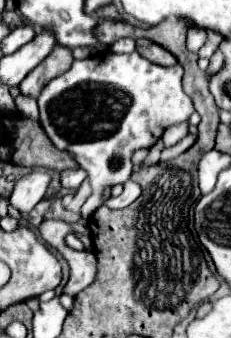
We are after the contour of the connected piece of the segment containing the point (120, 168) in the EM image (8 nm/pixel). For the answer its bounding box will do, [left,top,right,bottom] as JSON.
[40,52,194,220]

